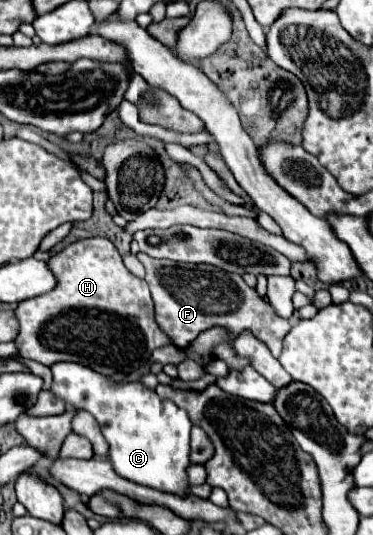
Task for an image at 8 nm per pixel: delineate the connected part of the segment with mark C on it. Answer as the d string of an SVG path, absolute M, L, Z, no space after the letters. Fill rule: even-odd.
M58 362L50 366L54 382L52 392L74 408L90 412L108 442L110 462L116 474L148 486L160 492L186 496L188 478L186 468L190 466L190 428L192 422L186 410L174 406L174 402L162 402L158 394L140 382L116 384L102 374L94 374L88 366L74 362Z

